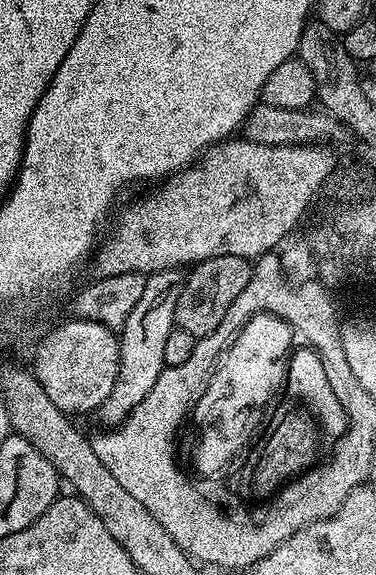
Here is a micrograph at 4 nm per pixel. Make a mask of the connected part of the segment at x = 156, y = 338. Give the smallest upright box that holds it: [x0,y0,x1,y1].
[99,270,182,426]

